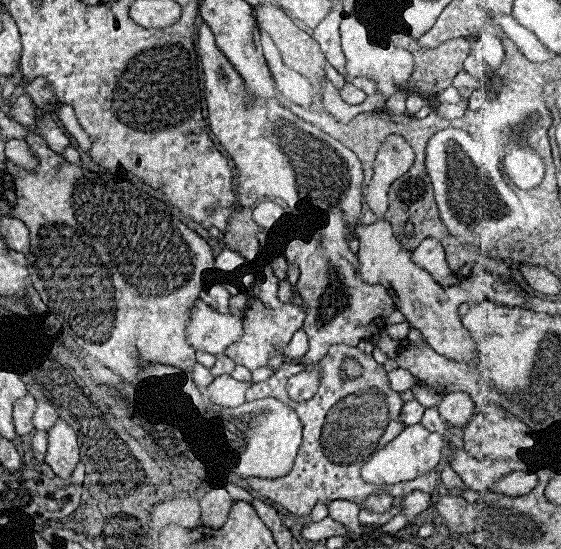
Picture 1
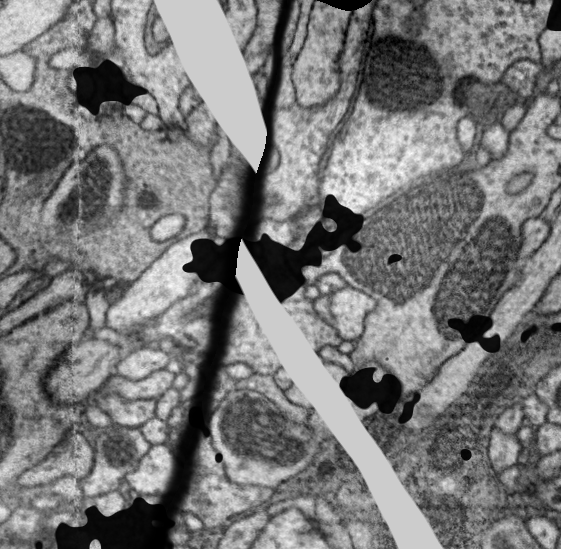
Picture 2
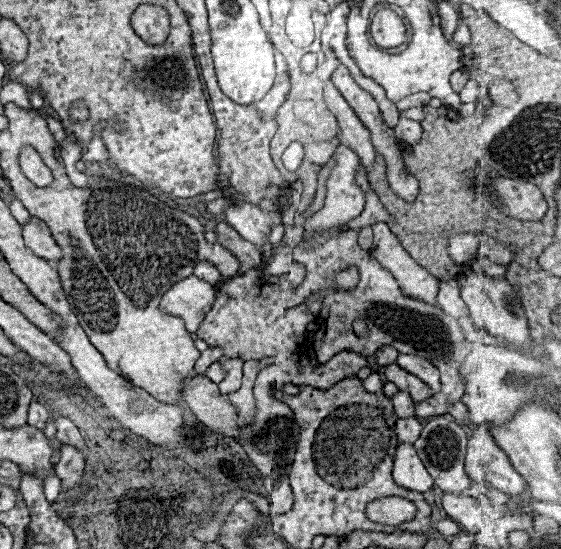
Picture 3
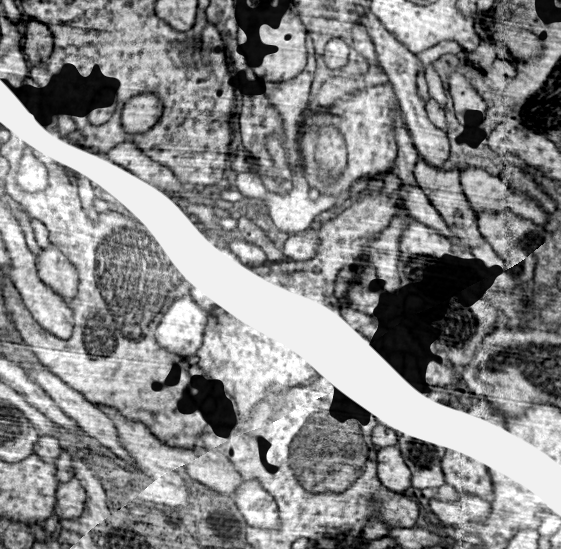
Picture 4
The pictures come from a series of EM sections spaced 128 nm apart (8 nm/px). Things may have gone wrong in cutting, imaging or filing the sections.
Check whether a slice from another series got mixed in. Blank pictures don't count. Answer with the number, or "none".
none

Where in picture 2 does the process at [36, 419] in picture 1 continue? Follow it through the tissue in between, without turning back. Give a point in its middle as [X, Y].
[509, 423]

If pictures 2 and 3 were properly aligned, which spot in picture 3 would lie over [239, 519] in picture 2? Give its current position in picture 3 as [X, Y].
[281, 535]

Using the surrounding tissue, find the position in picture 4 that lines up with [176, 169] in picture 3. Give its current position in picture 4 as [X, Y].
[200, 159]

